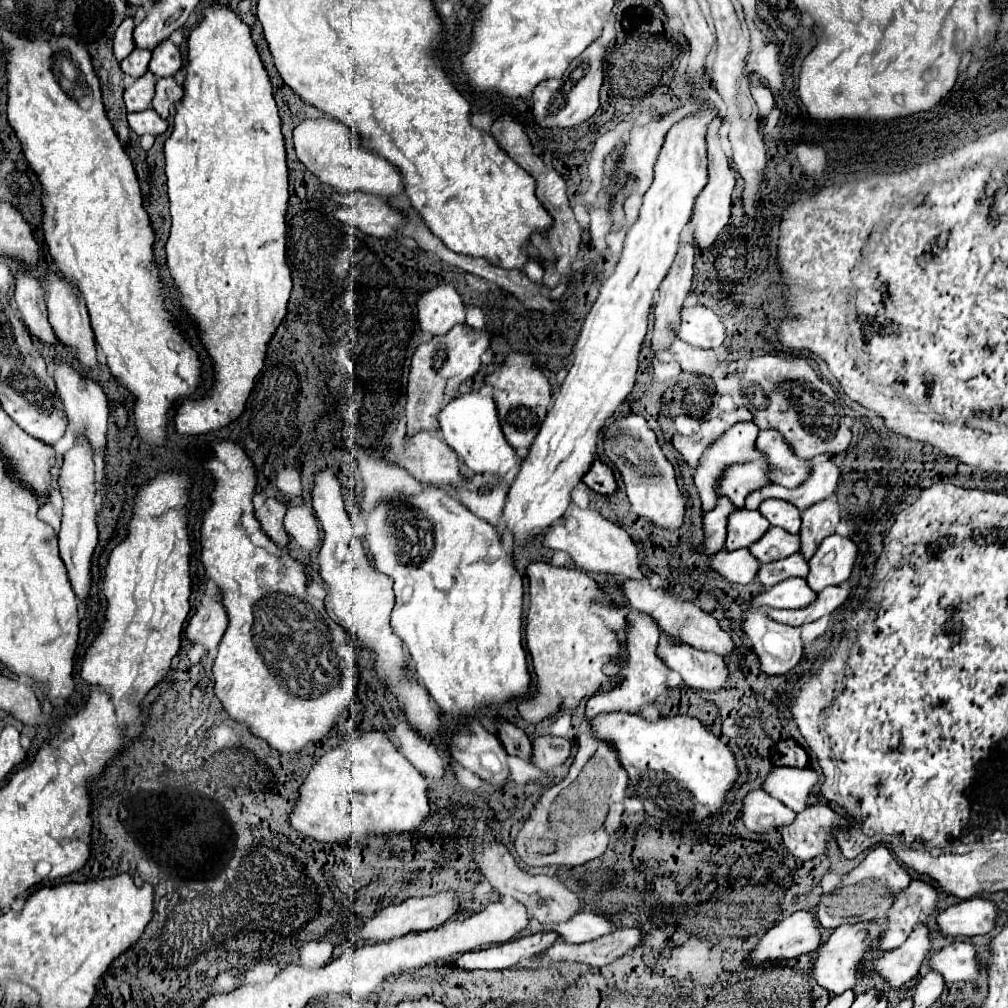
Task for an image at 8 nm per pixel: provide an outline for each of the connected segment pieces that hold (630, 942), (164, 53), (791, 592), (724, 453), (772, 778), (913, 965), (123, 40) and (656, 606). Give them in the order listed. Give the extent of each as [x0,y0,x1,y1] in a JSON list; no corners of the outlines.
[[542,926,644,966],[150,40,184,78],[752,578,818,610],[694,422,762,512],[762,768,818,812],[862,924,932,988],[114,18,136,62],[612,578,738,658]]

